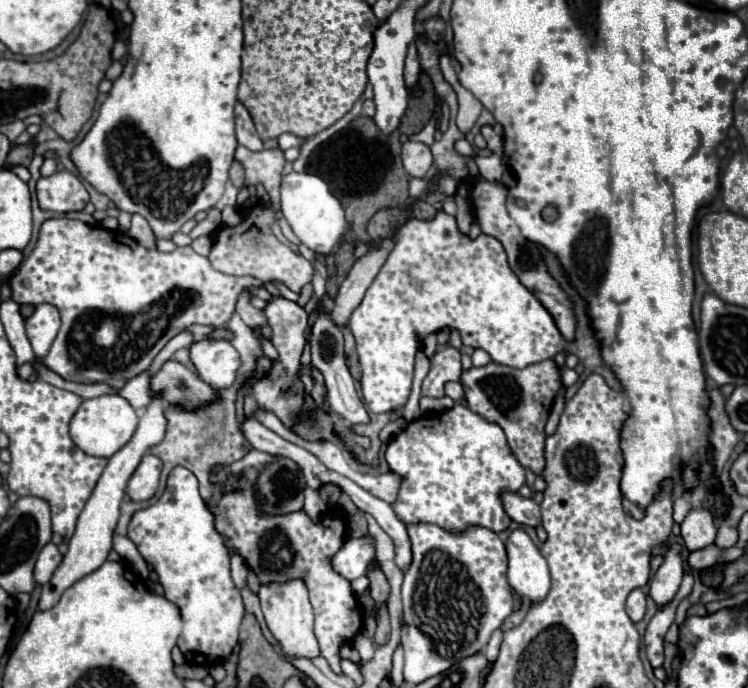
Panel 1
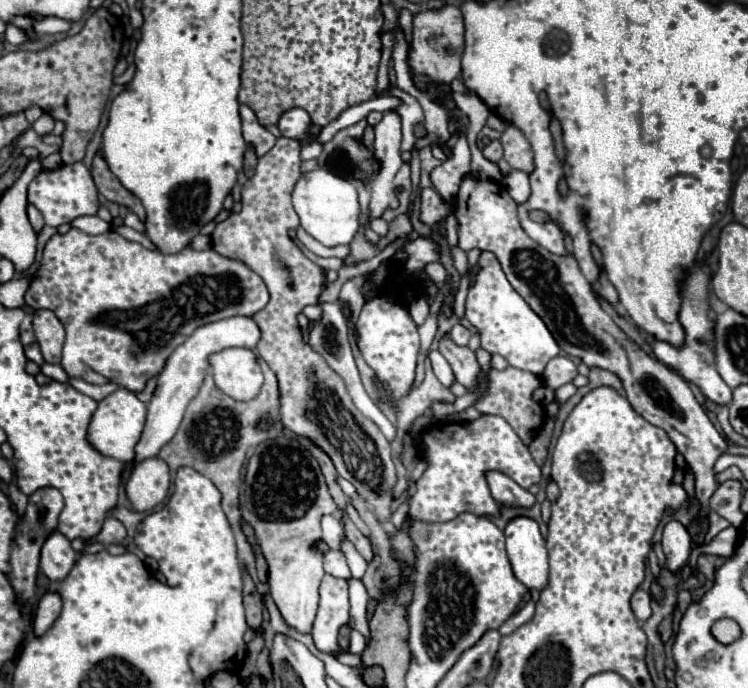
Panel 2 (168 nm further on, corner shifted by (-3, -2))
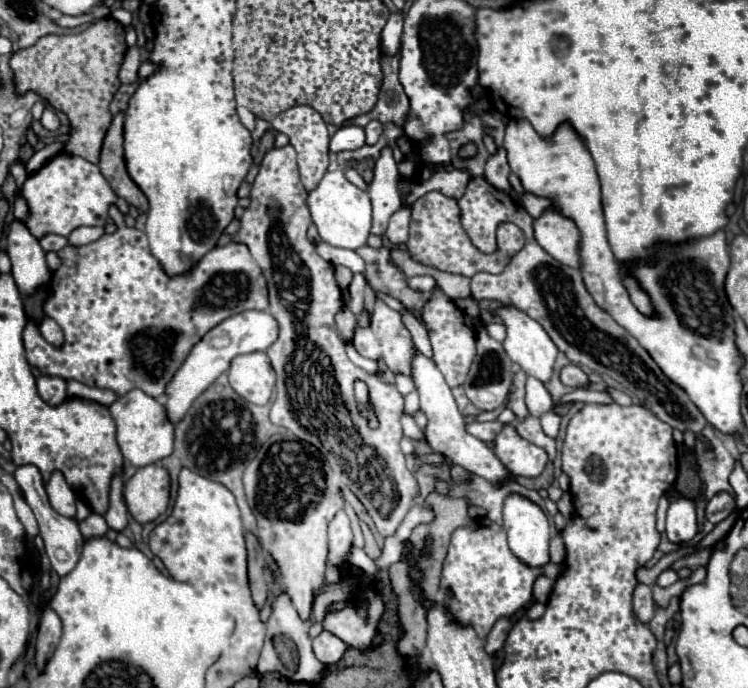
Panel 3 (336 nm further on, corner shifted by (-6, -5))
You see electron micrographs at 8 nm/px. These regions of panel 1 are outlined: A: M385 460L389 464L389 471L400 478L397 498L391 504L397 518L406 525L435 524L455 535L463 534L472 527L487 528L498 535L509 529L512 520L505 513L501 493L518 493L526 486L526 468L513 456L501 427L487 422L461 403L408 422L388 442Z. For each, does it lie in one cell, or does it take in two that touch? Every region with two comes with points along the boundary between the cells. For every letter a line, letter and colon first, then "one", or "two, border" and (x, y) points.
A: one

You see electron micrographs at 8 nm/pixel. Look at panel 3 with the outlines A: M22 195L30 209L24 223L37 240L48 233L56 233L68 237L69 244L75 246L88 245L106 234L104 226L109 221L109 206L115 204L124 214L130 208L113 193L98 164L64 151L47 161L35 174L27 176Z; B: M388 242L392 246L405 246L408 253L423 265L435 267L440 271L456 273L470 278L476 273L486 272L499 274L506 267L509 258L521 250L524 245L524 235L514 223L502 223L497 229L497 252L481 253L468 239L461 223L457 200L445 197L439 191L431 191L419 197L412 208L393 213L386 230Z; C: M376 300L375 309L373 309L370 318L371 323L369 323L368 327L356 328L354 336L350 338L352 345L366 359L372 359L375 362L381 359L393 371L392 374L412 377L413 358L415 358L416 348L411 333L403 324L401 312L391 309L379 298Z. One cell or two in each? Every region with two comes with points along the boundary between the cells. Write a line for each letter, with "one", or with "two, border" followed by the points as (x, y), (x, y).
A: two, border (103, 226), (77, 226), (68, 236)
B: two, border (410, 208), (408, 235), (405, 245)
C: one

